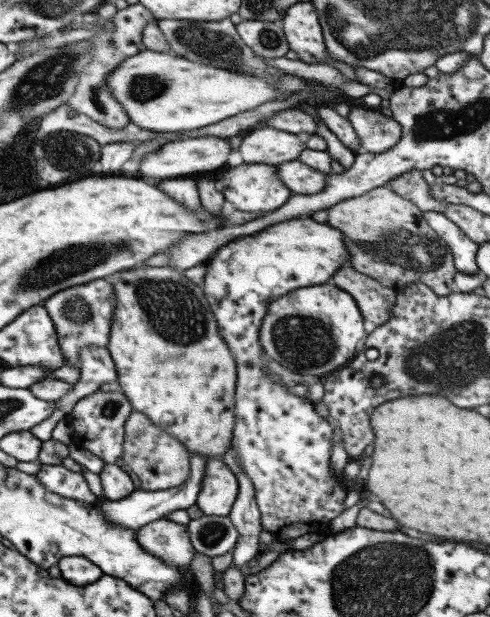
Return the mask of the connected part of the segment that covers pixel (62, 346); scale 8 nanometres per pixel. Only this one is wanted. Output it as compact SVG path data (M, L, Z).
M100 278L59 290L42 302L54 325L57 345L66 366L76 367L79 350L83 346L106 346L109 339L111 316L116 299L111 284Z

